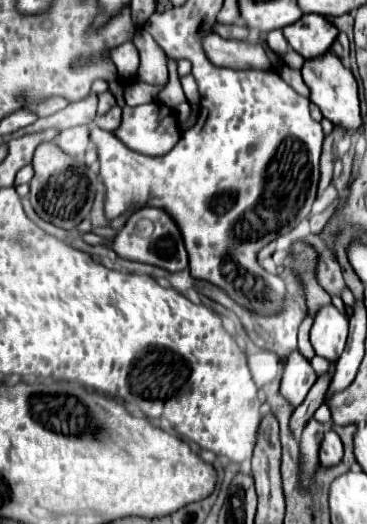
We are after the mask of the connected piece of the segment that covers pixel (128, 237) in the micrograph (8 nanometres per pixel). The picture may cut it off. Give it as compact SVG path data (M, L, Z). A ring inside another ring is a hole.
M143 207L139 211L135 211L129 217L127 225L111 241L111 247L123 259L157 265L167 271L183 271L189 265L187 249L183 243L183 235L177 229L177 223L173 221L173 217L165 209L159 209L159 207Z

